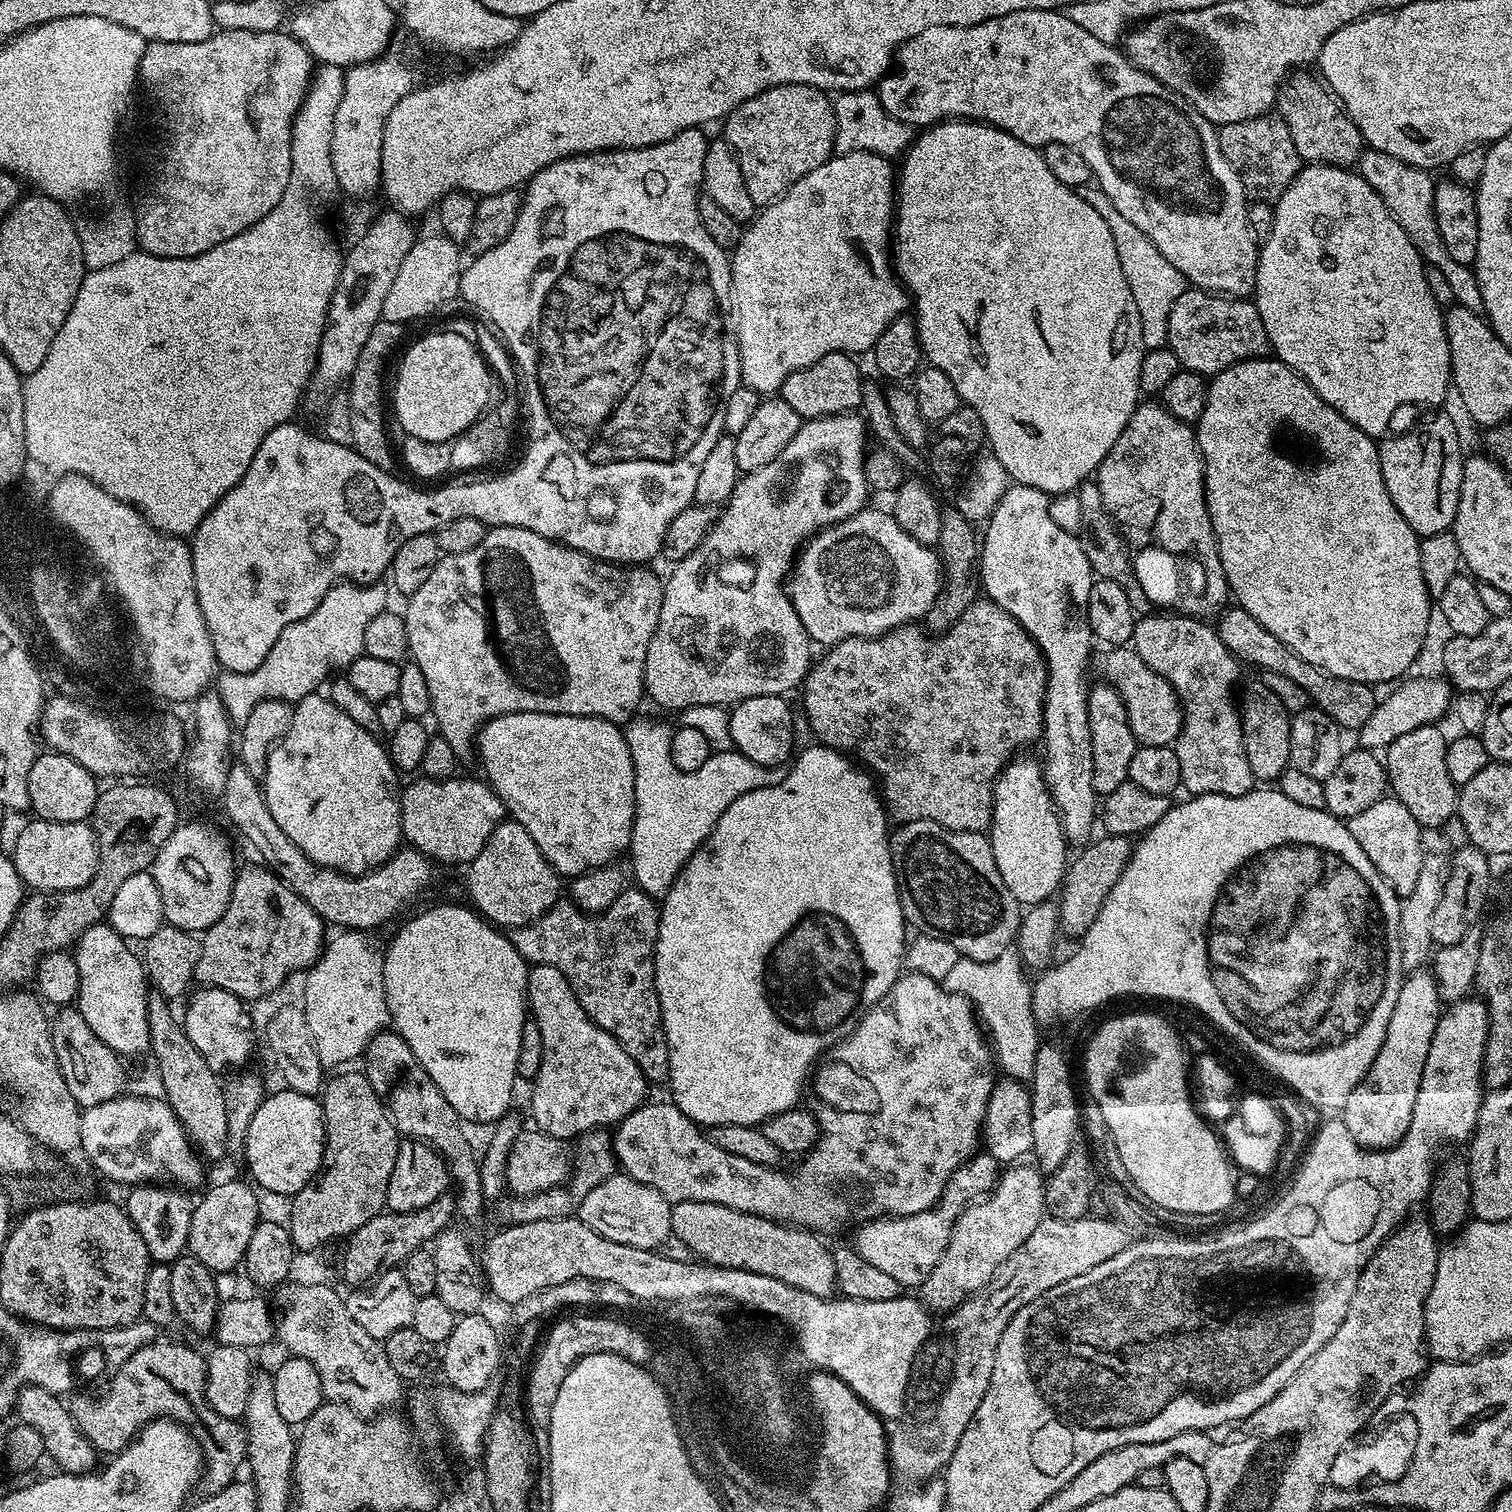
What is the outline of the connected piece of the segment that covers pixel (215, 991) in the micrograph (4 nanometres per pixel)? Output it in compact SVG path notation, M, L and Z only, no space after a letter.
M200 986L197 989L196 993L193 991L187 997L187 1000L189 999L188 1009L185 1010L184 1016L182 1012L184 1032L190 1038L190 1042L194 1042L198 1054L202 1054L202 1058L206 1058L206 1066L210 1066L210 1070L214 1070L218 1074L228 1074L233 1070L243 1069L247 1065L244 1063L247 1062L248 1055L252 1052L252 1020L248 1017L247 1010L244 1009L247 1008L245 1001L239 1000L234 994L221 988Z

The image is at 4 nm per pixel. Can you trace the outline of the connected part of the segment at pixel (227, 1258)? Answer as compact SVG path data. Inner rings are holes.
M224 1180L214 1185L201 1200L195 1201L187 1251L213 1274L239 1269L243 1265L246 1246L250 1246L250 1234L254 1234L261 1219L260 1204L256 1201L257 1189L248 1184L240 1180Z

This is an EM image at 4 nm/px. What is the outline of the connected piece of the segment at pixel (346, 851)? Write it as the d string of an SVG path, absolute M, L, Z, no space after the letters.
M313 694L295 701L290 730L273 748L264 768L262 787L266 806L282 826L286 838L294 842L315 862L347 876L374 872L390 860L402 844L400 830L400 792L396 788L398 773L388 756L387 747L376 741L373 733L362 730L346 718L327 695Z

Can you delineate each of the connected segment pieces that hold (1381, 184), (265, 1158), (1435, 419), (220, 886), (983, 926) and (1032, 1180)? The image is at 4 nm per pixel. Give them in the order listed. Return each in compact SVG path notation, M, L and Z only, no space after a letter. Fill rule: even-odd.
M1368 148L1361 151L1358 161L1360 177L1382 198L1386 210L1406 230L1406 234L1420 255L1431 267L1442 270L1446 274L1446 282L1450 282L1450 290L1454 290L1454 301L1459 307L1471 308L1473 310L1481 307L1480 287L1476 281L1475 271L1469 265L1462 262L1454 262L1446 250L1446 246L1440 240L1440 231L1436 222L1436 212L1432 209L1432 198L1434 195L1434 180L1429 173L1422 168L1415 168L1390 154L1382 154L1378 150Z
M283 1091L265 1095L258 1106L250 1130L246 1130L242 1159L248 1163L251 1179L261 1189L291 1198L312 1181L320 1168L324 1157L324 1109L316 1096Z
M1436 412L1413 432L1391 436L1381 439L1378 447L1382 478L1394 506L1421 538L1449 531L1456 520L1466 459L1465 453L1460 453L1455 422L1446 413Z
M196 820L193 824L177 823L158 850L150 869L158 894L162 894L164 919L171 927L193 934L203 934L226 910L238 863L232 857L228 840L212 824Z
M910 820L897 828L900 829L891 833L890 843L905 921L911 927L913 924L917 933L945 939L960 952L961 957L978 962L998 959L1009 951L1020 931L1022 906L1016 901L1014 894L1006 890L1002 874L998 874L998 862L994 862L991 839L984 832L959 832L929 820Z
M1009 1167L995 1188L979 1202L969 1204L968 1209L956 1220L956 1226L948 1237L948 1249L942 1254L938 1266L934 1266L930 1278L926 1278L926 1282L918 1289L919 1299L929 1309L957 1308L963 1300L987 1288L1000 1267L1045 1219L1046 1180L1041 1169L1018 1167Z

